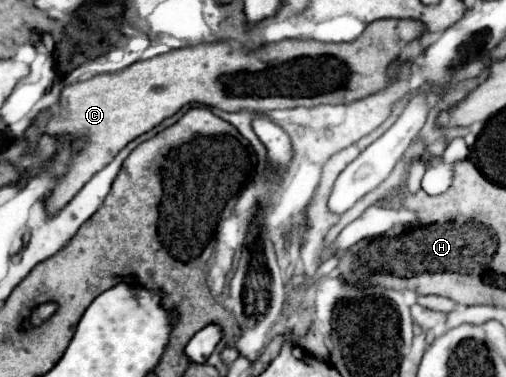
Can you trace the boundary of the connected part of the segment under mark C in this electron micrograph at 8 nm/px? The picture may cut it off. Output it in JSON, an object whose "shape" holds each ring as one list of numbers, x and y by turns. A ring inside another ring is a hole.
{"shape":[[383,19,373,21,365,33,353,43,319,43,319,41,301,41,301,39,285,39,279,43,265,45,257,49,257,53,243,53,233,49,227,43,201,43,195,47,175,49,165,55,157,55,147,61,137,61,117,73,95,75,87,81,79,81,63,87,57,109,45,109,37,115,35,123,25,131,25,141,31,149,37,147,43,135,61,135,69,137,69,145,81,141,81,149,71,153,67,171,63,177,57,177,55,187,45,195,45,209,49,217,55,217,77,193,79,189,107,163,115,159,115,155,135,137,147,133,155,125,159,125,165,117,175,115,181,107,189,103,203,103,207,107,217,107,223,111,273,111,273,109,289,109,289,107,315,107,315,105,339,105,351,103,373,93,387,89,397,75,397,69,403,63,413,63,415,57,423,53,421,39,425,35,423,23,415,19]]}

